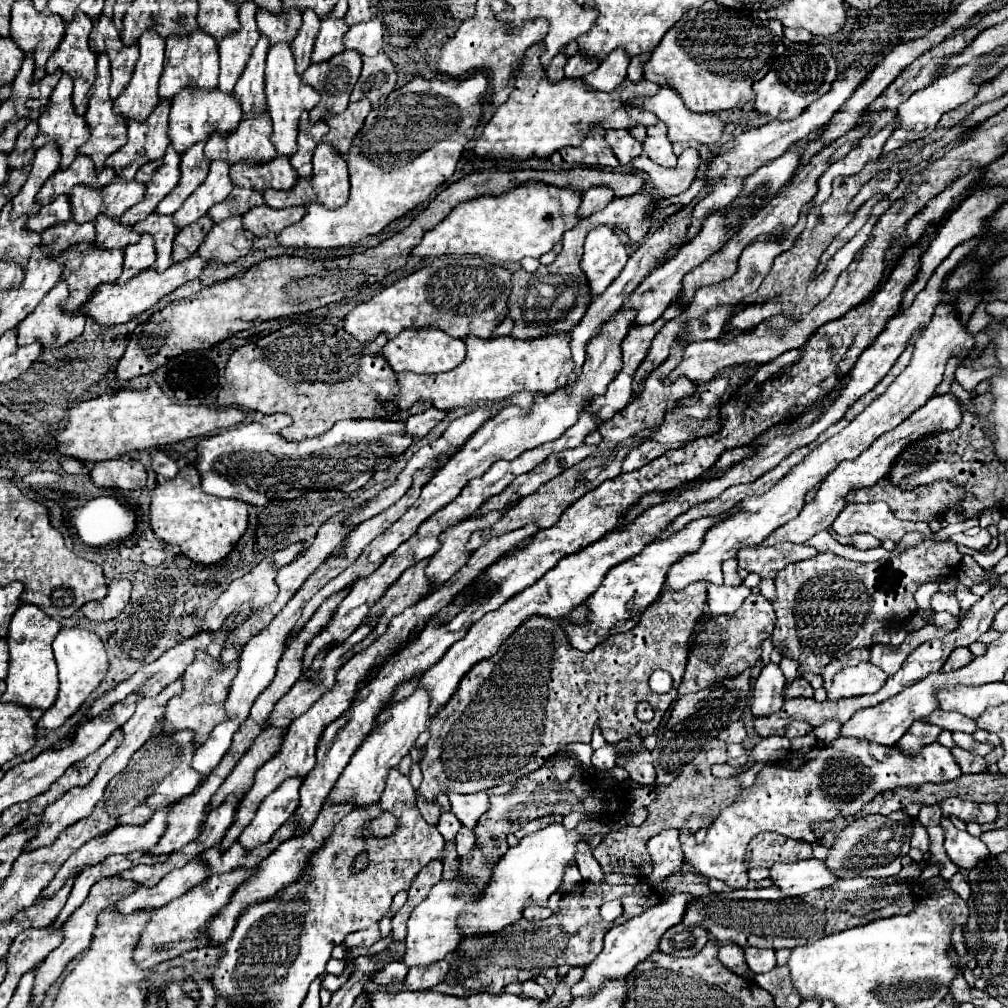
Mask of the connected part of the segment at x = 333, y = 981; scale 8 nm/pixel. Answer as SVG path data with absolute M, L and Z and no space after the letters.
M345 968L345 974L343 974L343 976L331 976L331 974L329 974L329 976L321 982L321 986L333 994L333 992L337 992L337 990L345 984L347 978L349 978L349 970Z

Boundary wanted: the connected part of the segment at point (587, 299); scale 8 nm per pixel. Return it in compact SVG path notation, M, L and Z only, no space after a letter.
M595 212L587 220L579 220L577 226L573 226L571 230L563 234L565 246L557 254L555 262L547 266L547 272L551 276L555 274L557 282L551 284L547 282L547 278L535 278L533 274L527 274L525 270L513 272L513 288L507 302L507 308L509 308L507 316L515 322L511 332L513 338L533 340L533 338L543 338L547 334L571 332L581 322L581 318L585 316L591 304L591 290L589 290L585 272L579 268L579 262L581 262L581 252L583 252L583 242L587 232L599 224L601 224L601 212Z

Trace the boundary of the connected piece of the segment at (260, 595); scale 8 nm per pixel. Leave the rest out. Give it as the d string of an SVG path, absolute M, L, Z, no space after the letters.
M297 542L297 544L293 544L293 546L287 546L287 548L279 550L279 552L273 552L271 556L263 558L249 574L245 574L243 578L231 582L229 588L225 590L225 594L217 600L217 604L215 604L215 606L205 614L205 618L201 620L201 630L203 630L203 632L215 632L215 630L219 630L221 624L223 624L223 620L225 620L229 614L233 614L239 606L243 606L245 602L251 602L251 610L253 610L253 612L259 610L259 608L263 608L263 606L267 606L267 604L271 604L271 602L275 600L275 596L277 596L275 576L277 576L279 568L291 564L291 562L301 554L301 550L303 550L303 542Z

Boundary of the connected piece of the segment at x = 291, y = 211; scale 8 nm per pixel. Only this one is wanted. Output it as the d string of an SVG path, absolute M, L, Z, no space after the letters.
M267 204L255 206L251 212L243 216L243 228L251 230L255 236L263 236L267 232L281 232L283 228L299 222L305 214L305 206L291 206L291 208L271 208Z

